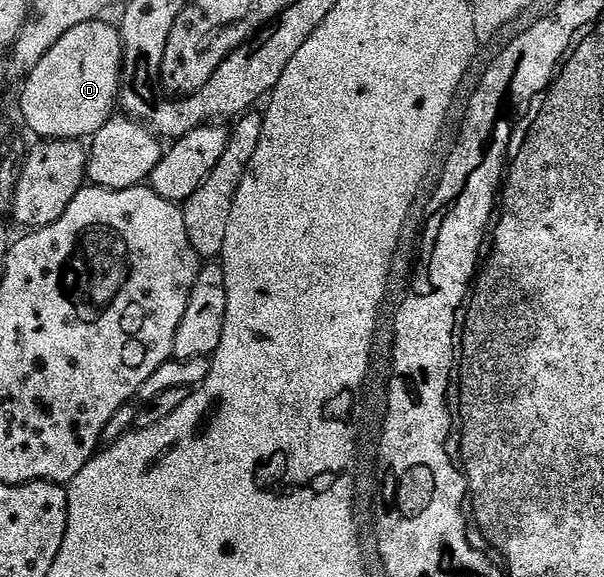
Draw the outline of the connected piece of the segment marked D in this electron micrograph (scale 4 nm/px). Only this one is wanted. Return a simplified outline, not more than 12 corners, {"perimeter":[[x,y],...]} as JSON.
{"perimeter":[[71,29],[27,74],[41,140],[89,140],[114,117],[121,31]]}

